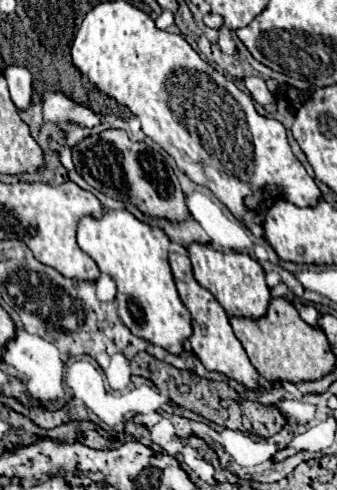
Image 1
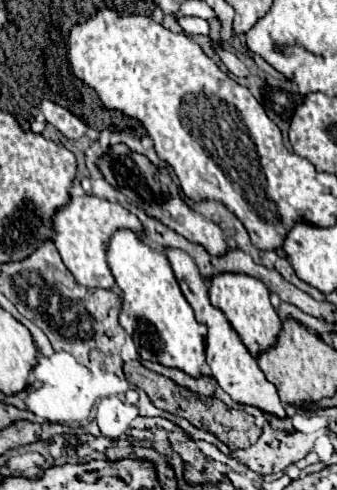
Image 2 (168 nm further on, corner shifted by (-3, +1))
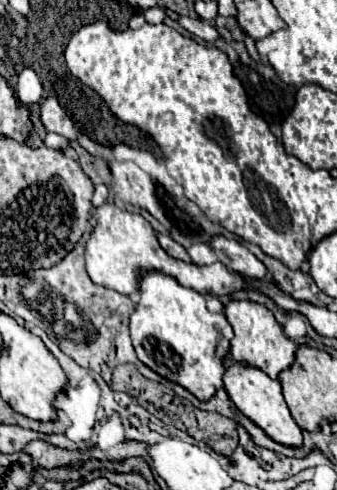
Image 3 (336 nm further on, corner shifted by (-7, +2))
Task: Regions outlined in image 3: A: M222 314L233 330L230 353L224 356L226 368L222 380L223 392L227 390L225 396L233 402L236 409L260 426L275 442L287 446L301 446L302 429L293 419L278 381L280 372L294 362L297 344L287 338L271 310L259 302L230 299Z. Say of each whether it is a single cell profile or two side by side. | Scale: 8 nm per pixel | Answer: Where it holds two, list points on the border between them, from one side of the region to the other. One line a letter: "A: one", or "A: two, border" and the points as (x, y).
A: two, border (230, 352), (235, 359), (246, 361), (274, 379), (277, 379)

